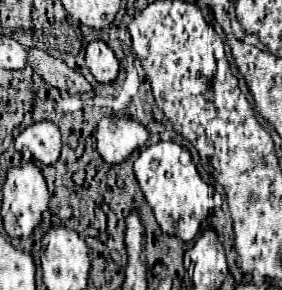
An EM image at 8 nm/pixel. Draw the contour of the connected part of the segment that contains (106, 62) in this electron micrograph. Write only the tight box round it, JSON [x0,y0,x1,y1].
[86,40,118,84]

